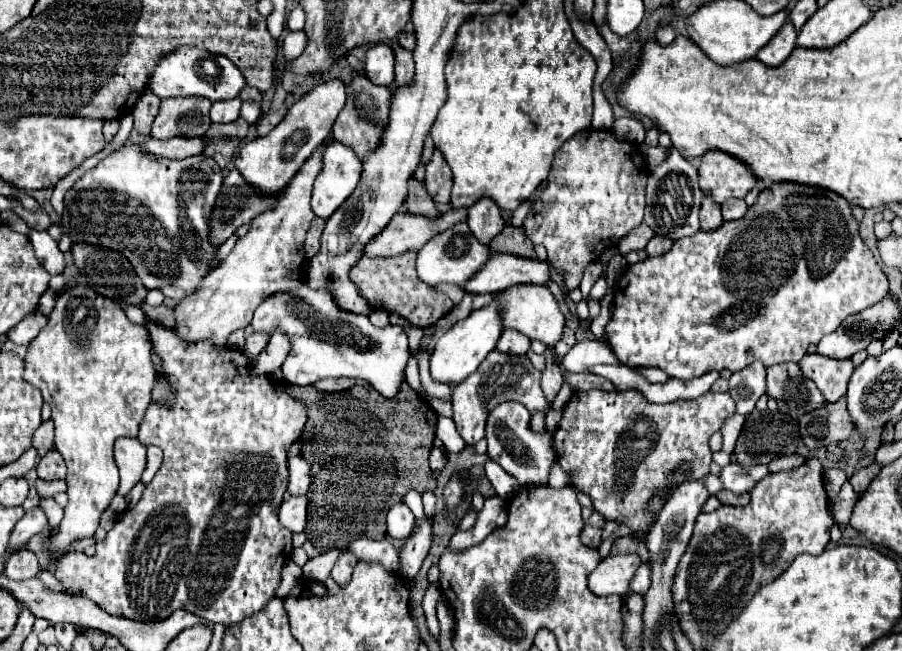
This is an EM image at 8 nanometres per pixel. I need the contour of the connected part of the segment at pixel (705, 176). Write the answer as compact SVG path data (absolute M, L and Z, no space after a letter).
M708 150L702 156L702 164L698 168L700 188L710 192L716 202L726 202L728 198L744 198L758 182L738 158L730 158L730 154L722 154L722 150Z

